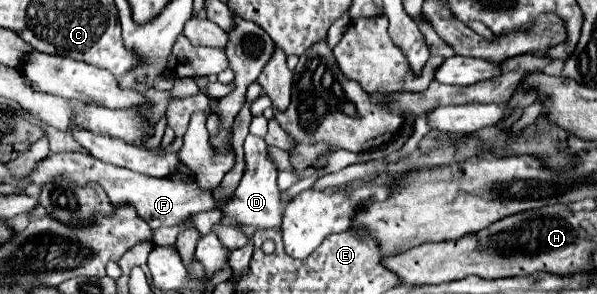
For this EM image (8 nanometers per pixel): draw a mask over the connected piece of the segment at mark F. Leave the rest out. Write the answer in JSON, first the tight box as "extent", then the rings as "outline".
{"extent":[30,152,230,228],"outline":[[[66,152],[66,154],[52,154],[46,160],[38,162],[38,166],[34,168],[30,180],[38,186],[44,186],[46,182],[50,182],[56,176],[68,176],[72,178],[76,184],[86,186],[90,182],[98,182],[110,202],[114,206],[130,202],[132,206],[136,206],[138,216],[150,224],[150,228],[160,228],[160,226],[176,226],[180,220],[186,220],[192,214],[198,212],[206,212],[206,210],[214,210],[220,208],[222,204],[226,204],[226,200],[230,200],[230,196],[226,196],[224,200],[214,200],[214,190],[206,192],[202,188],[198,188],[196,180],[170,180],[170,178],[152,178],[146,174],[138,174],[132,170],[126,170],[122,166],[114,166],[114,164],[106,164],[102,160],[96,160],[94,156],[90,156],[88,152]]]}

